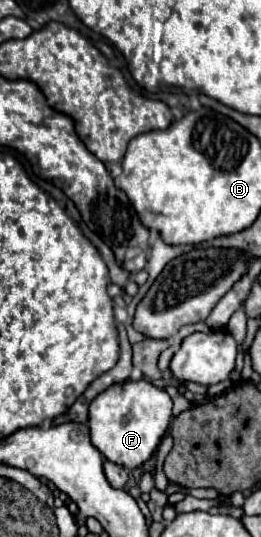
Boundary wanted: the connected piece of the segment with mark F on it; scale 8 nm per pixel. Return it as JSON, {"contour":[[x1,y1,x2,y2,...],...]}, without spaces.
{"contour":[[139,379,139,381,125,381,125,383,115,383,111,387,107,387,105,391,101,391,89,405,89,429,91,429,91,441,93,445,103,453,103,457,107,457,109,461,123,465,127,469,139,467,143,465,159,447,163,435,167,433,169,421,171,421,171,407,173,401,167,395,167,391,163,387,155,387,151,381,147,379]]}

